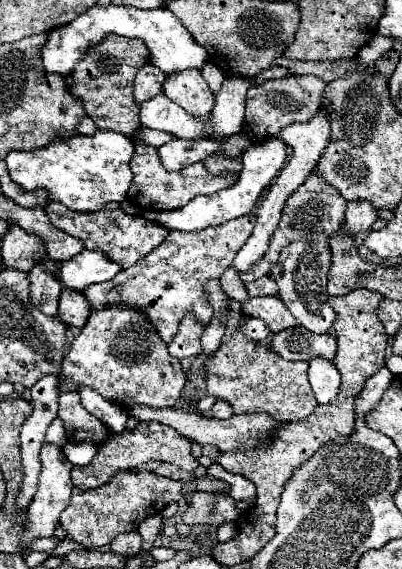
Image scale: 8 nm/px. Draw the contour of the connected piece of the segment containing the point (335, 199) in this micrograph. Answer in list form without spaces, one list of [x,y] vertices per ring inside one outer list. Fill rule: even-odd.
[[[311,173],[309,179],[299,187],[299,191],[295,191],[295,195],[291,195],[291,199],[287,199],[281,221],[279,221],[279,231],[275,231],[275,235],[271,237],[271,247],[269,247],[267,255],[251,271],[241,275],[243,283],[251,283],[251,281],[257,281],[259,277],[269,275],[273,265],[279,259],[279,253],[289,243],[307,239],[311,233],[325,233],[325,237],[331,239],[335,233],[341,231],[341,225],[345,221],[345,209],[347,209],[347,199],[343,199],[343,195],[335,187],[325,183],[325,179],[321,175]]]

